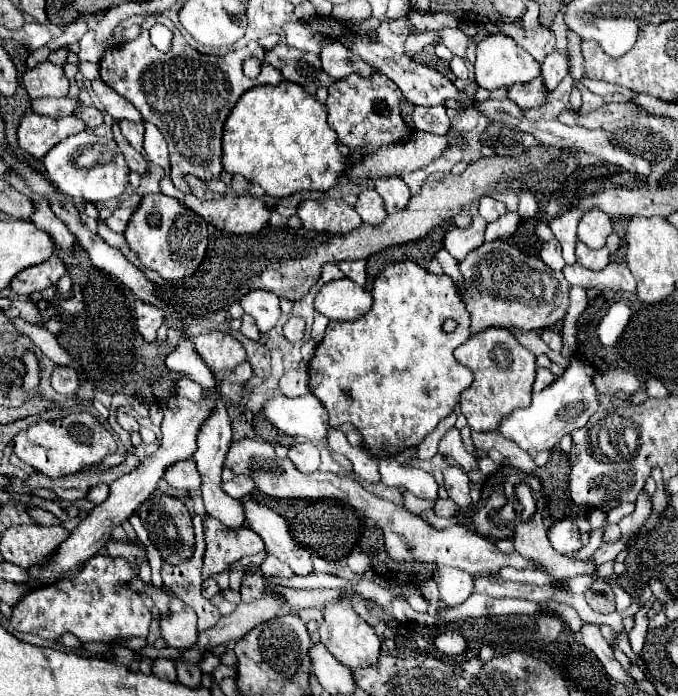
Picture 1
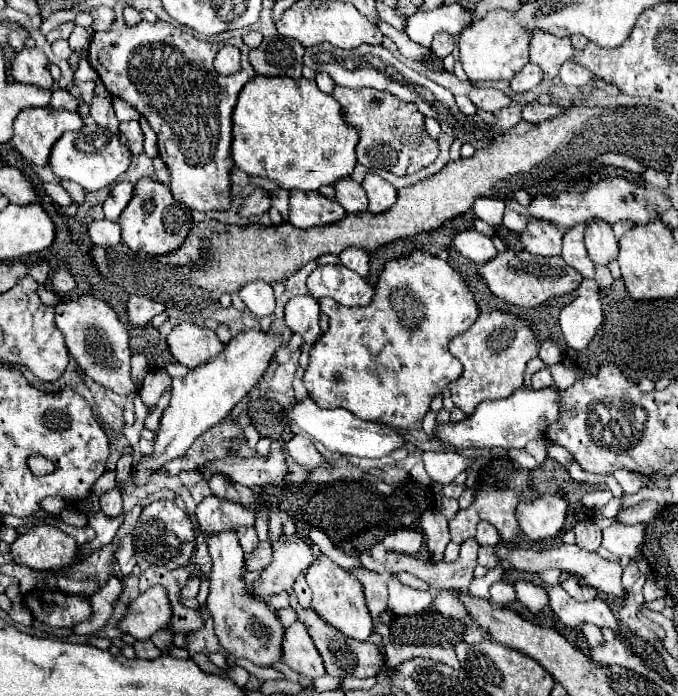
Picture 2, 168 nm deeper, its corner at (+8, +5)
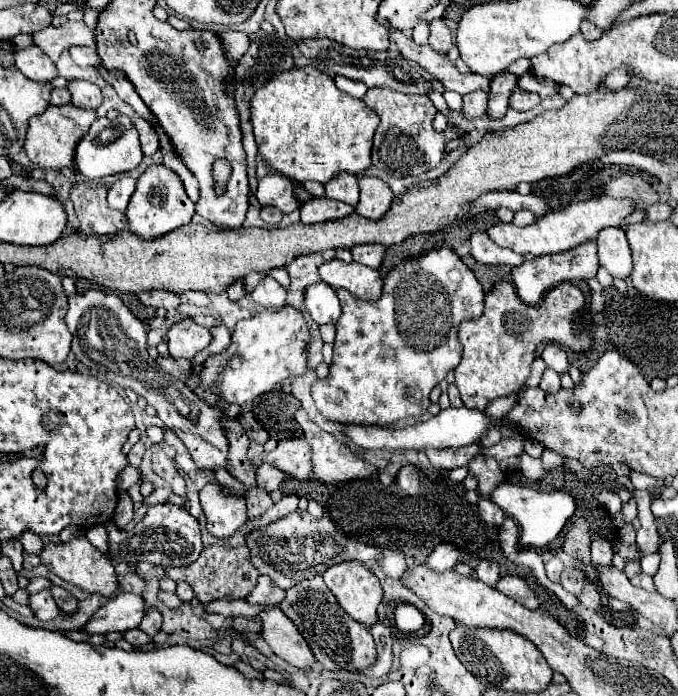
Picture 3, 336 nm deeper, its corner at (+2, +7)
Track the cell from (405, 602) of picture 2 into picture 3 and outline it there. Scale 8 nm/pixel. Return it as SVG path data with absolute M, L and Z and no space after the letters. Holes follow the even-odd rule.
M388 550L384 554L384 558L378 560L378 562L382 562L382 568L390 578L402 582L402 574L408 570L408 564L406 564L406 558L398 550L394 550L394 552Z

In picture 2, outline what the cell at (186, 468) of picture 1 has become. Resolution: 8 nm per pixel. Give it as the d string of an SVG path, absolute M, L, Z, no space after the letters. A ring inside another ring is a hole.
M276 440L270 446L268 456L250 456L250 458L240 458L240 456L230 456L224 460L212 460L206 462L200 472L208 480L212 474L220 472L232 482L238 482L248 488L256 486L286 486L286 476L290 474L288 464L286 464L286 452L284 452L284 442Z

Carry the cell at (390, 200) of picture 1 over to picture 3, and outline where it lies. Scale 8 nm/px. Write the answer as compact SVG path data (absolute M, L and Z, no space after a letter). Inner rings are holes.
M360 176L358 182L360 182L360 202L356 206L356 212L370 220L382 218L392 204L394 198L392 188L384 180L370 176Z

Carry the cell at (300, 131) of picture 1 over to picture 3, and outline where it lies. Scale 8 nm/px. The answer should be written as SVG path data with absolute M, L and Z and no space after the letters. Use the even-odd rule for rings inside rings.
M304 66L276 74L270 78L270 82L256 90L250 102L250 122L254 126L258 154L268 162L270 168L296 182L314 180L326 184L338 172L358 176L372 164L372 136L380 120L374 110L370 110L362 100L340 92L328 74L316 70L314 66Z

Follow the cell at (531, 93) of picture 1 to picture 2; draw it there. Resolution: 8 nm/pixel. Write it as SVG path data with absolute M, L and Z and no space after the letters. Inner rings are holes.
M472 88L468 92L468 98L474 102L476 108L486 112L498 112L500 108L506 108L510 104L510 98L500 90L484 90L484 88Z

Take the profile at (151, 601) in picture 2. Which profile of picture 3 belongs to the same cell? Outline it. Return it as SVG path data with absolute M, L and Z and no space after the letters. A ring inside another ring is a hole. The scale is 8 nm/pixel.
M122 592L114 596L106 606L102 606L94 618L84 626L88 634L108 634L108 632L124 632L140 626L146 614L146 606L142 596Z

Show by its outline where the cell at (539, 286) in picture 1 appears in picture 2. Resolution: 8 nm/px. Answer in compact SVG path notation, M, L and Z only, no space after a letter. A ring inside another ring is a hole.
M516 250L500 252L496 256L496 260L490 260L488 264L480 264L478 272L496 298L502 298L520 308L536 308L556 296L564 296L564 294L576 290L582 282L580 272L576 272L572 266L568 266L562 256L542 258L542 256L534 256L530 252L524 252L524 250L520 252L520 260L518 260Z

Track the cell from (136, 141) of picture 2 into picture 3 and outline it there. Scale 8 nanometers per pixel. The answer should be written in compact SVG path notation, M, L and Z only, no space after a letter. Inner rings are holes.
M138 118L134 122L134 126L136 126L138 134L140 134L140 144L142 144L144 156L152 156L158 150L158 136L156 136L154 128L146 120L142 120L142 118Z

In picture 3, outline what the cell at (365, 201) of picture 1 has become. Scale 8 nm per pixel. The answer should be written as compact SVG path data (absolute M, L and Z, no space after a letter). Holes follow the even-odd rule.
M340 172L338 176L334 176L328 184L324 184L324 188L326 188L326 196L328 198L346 202L350 206L358 204L358 194L360 194L358 178L348 174L348 172Z

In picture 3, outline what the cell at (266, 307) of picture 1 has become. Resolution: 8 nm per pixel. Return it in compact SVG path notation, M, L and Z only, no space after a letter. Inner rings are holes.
M264 276L262 282L254 288L254 292L250 296L256 304L260 304L262 308L268 308L268 310L272 310L272 308L278 310L286 304L286 290L272 276Z

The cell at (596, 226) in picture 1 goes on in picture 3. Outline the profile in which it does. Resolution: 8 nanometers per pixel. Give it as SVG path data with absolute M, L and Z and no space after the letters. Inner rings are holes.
M606 228L596 236L600 266L604 266L612 276L626 278L632 272L632 256L626 242L626 232L622 228Z

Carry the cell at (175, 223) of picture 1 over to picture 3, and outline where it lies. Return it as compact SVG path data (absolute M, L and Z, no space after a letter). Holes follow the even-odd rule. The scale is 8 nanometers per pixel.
M150 166L136 184L136 192L130 198L130 204L126 208L128 228L138 234L140 238L160 238L162 234L168 234L170 230L176 230L184 224L188 224L194 216L194 202L186 196L184 186L180 178L168 170L166 166Z

